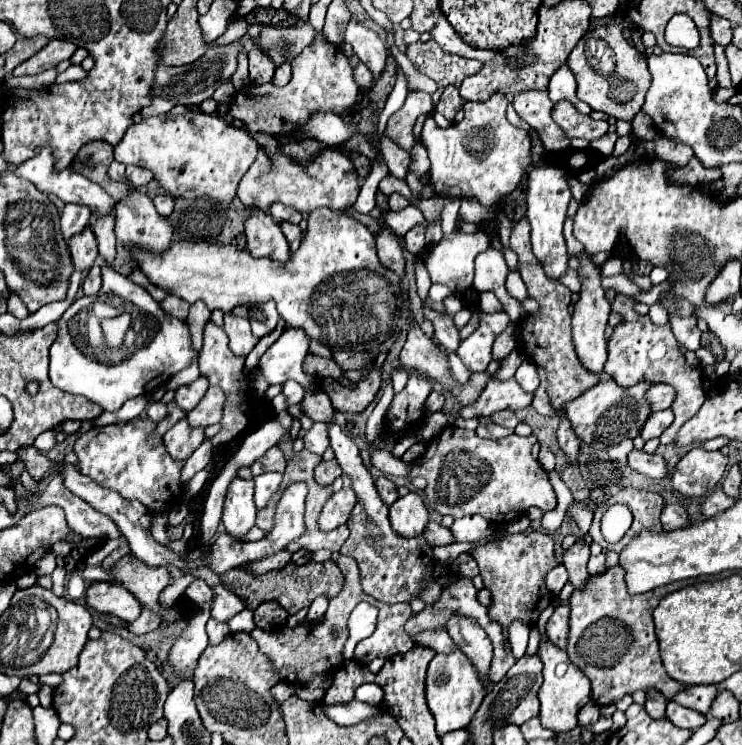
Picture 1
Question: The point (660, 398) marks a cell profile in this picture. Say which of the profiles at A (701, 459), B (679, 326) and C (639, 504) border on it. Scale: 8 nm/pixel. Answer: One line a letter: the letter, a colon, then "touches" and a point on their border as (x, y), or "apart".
A: apart
B: apart
C: apart

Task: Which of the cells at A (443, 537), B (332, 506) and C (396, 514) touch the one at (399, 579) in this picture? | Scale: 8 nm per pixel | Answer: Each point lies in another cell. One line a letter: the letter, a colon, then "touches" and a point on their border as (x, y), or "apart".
A: touches (426, 541)
B: touches (354, 504)
C: touches (395, 530)

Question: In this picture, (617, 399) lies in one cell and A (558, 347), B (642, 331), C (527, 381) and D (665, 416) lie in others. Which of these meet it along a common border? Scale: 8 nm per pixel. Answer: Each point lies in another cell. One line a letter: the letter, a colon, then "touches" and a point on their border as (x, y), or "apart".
A: touches (582, 393)
B: touches (623, 386)
C: apart
D: touches (643, 424)

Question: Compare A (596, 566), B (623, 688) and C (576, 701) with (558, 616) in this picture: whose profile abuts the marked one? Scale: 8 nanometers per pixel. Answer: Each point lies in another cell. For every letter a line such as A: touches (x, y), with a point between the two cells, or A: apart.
A: apart
B: touches (568, 626)
C: touches (556, 645)

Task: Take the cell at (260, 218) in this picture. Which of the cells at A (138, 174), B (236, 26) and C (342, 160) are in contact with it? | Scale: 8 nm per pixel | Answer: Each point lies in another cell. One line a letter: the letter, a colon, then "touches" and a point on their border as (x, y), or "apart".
A: apart
B: apart
C: touches (258, 208)

